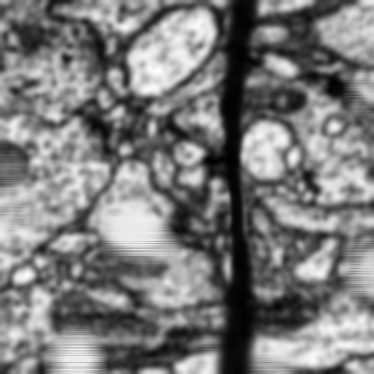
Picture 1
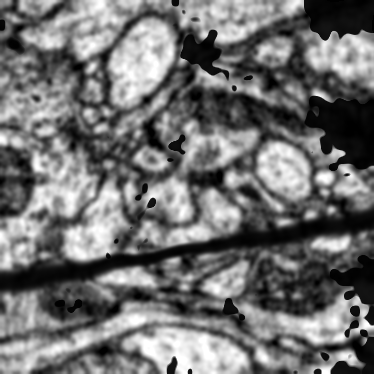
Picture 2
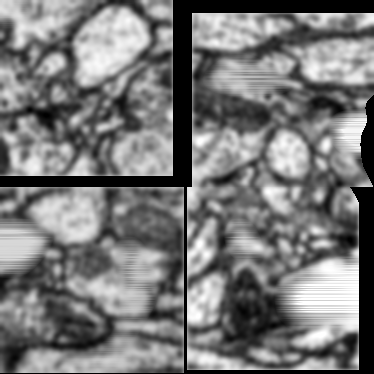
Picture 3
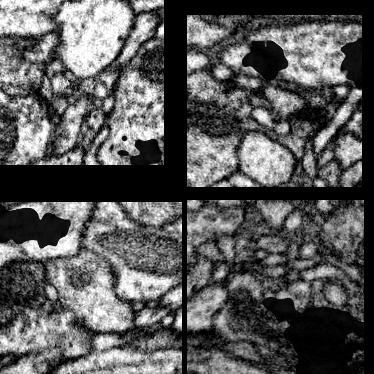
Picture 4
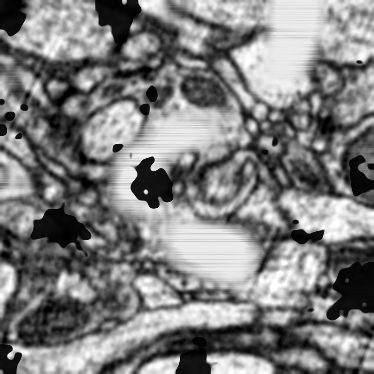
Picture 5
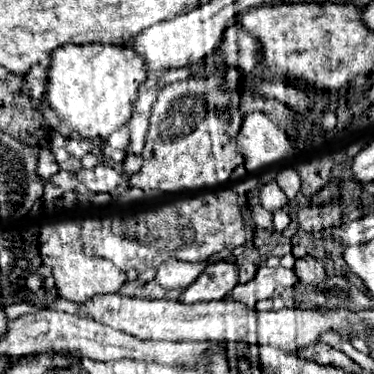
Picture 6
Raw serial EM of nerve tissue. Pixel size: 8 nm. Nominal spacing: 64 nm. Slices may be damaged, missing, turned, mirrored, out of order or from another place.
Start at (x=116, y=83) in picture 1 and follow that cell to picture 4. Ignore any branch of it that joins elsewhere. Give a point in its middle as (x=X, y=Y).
(x=41, y=51)

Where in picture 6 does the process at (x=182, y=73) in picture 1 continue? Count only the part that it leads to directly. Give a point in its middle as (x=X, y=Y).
(x=91, y=89)

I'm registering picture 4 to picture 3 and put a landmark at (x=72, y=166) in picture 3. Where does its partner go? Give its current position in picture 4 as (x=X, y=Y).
(x=71, y=155)

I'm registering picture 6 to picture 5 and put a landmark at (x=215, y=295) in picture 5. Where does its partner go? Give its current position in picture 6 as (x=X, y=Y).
(x=146, y=288)

